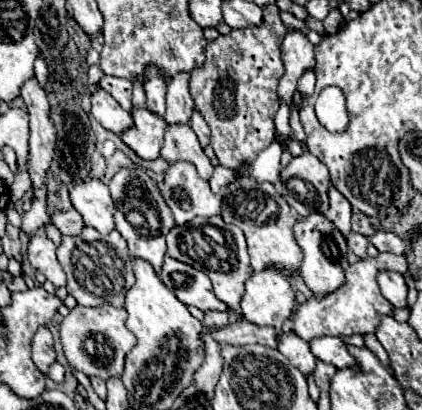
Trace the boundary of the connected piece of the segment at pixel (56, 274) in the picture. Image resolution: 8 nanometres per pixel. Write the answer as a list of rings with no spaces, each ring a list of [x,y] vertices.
[[[38,235],[30,237],[28,261],[38,271],[46,273],[46,279],[50,283],[54,283],[54,287],[66,285],[66,273],[64,273],[60,261],[56,257],[56,245],[48,237],[38,237]]]

